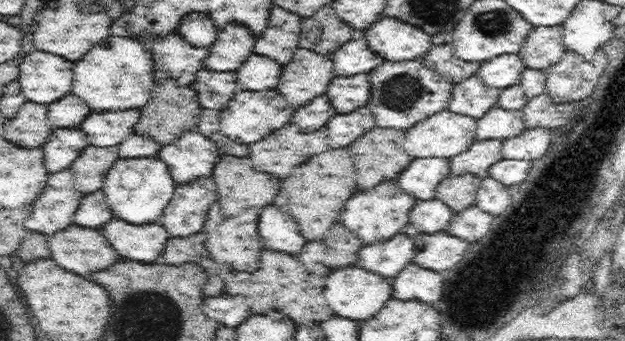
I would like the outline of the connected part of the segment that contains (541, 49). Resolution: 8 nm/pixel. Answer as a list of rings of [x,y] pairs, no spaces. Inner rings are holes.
[[[561,25],[547,28],[535,26],[518,55],[526,68],[543,72],[547,67],[559,63],[565,55],[563,37],[564,28]]]

